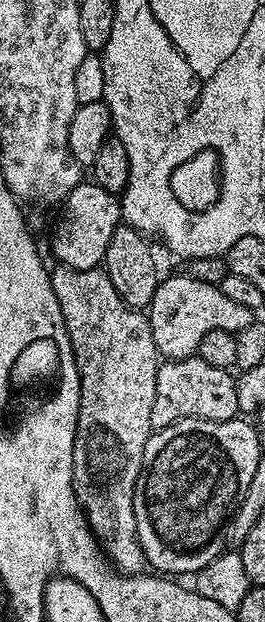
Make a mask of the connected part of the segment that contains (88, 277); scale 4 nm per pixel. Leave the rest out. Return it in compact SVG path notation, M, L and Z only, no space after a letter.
M57 263L52 266L51 276L81 376L79 415L73 444L73 490L81 504L81 510L85 512L89 530L93 532L106 558L120 572L137 575L146 568L147 562L135 531L133 500L141 474L143 447L149 434L153 432L151 403L155 403L155 379L159 364L155 335L151 331L148 316L142 310L132 309L127 303L123 303L123 299L119 299L119 291L115 291L115 283L111 283L104 268L73 270Z

